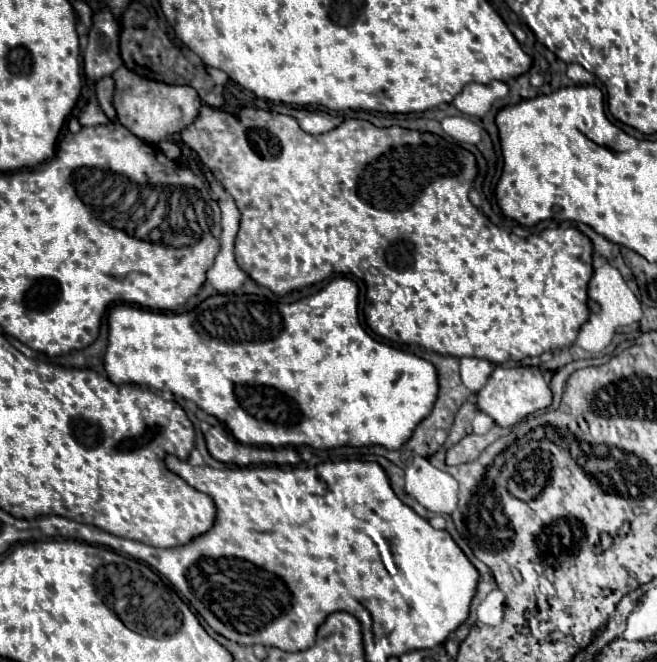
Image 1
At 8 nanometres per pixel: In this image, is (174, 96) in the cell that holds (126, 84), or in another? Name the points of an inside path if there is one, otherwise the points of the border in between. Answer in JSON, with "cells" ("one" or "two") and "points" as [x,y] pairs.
{"cells":"one","points":[[151,88]]}

